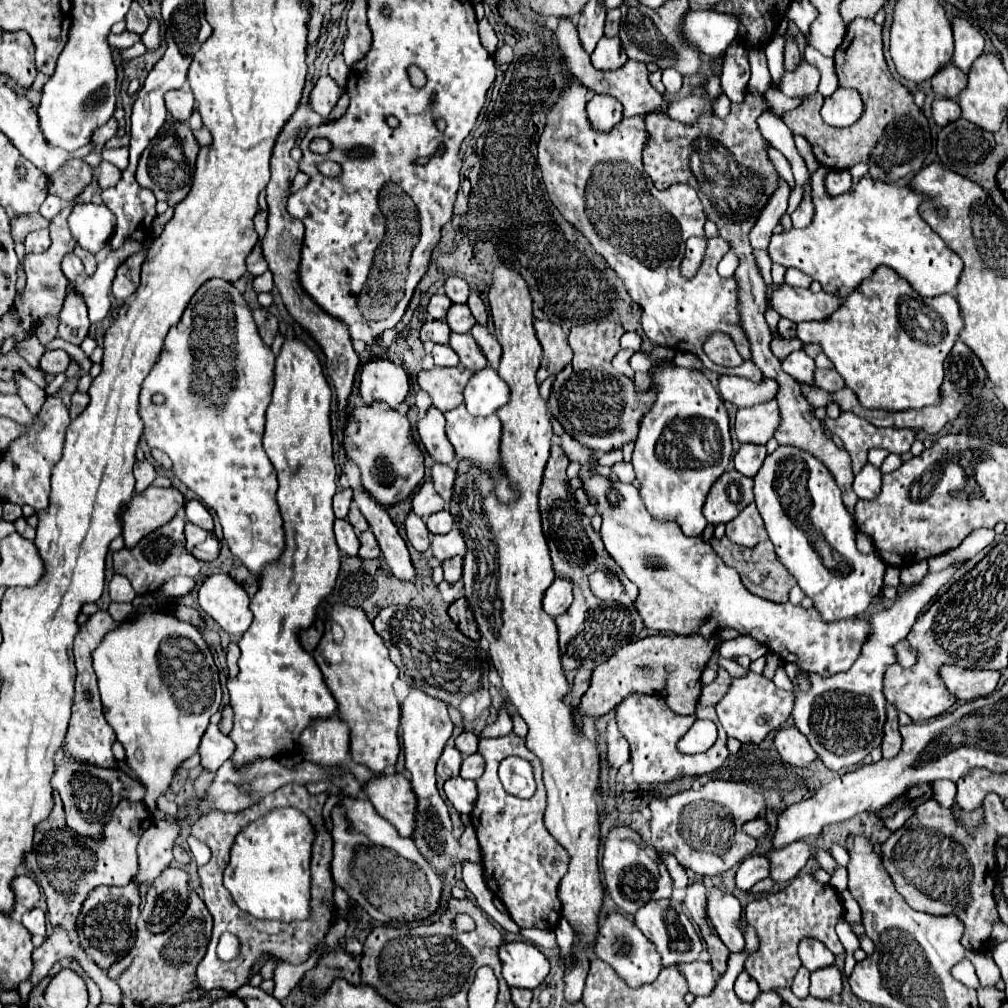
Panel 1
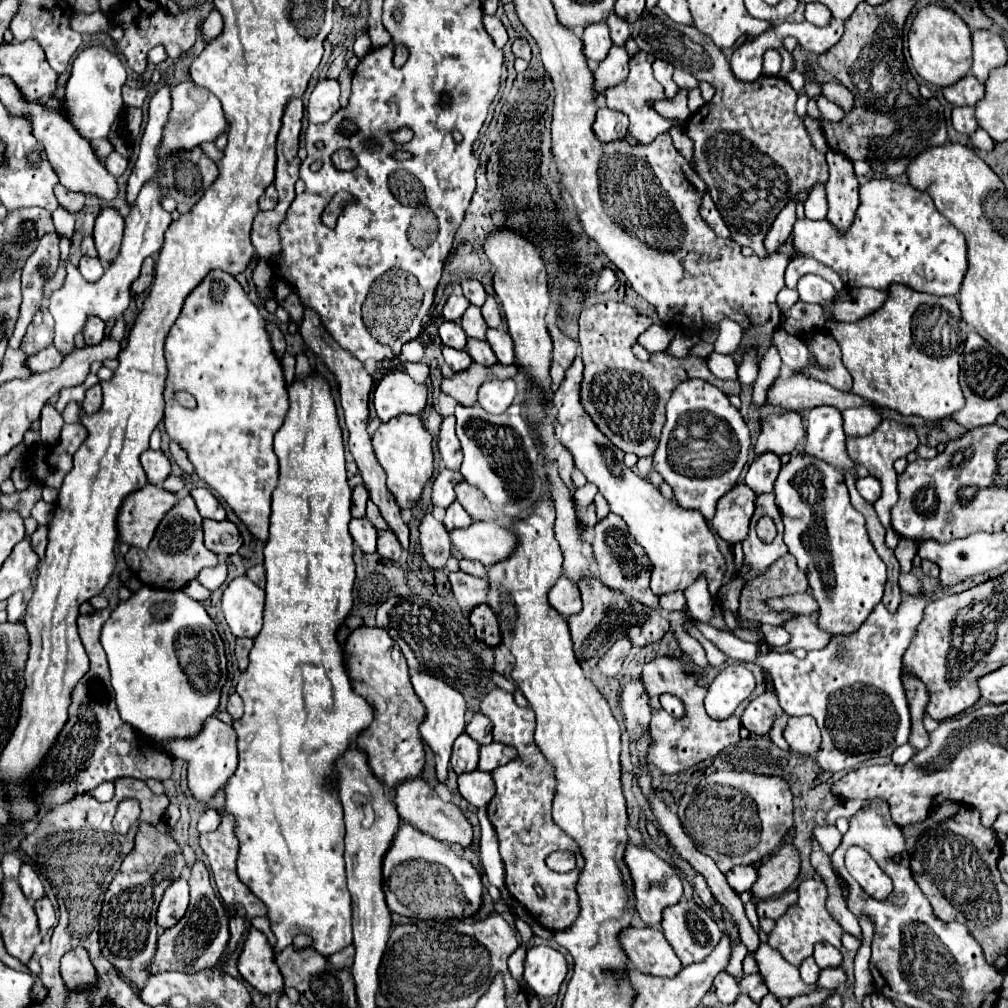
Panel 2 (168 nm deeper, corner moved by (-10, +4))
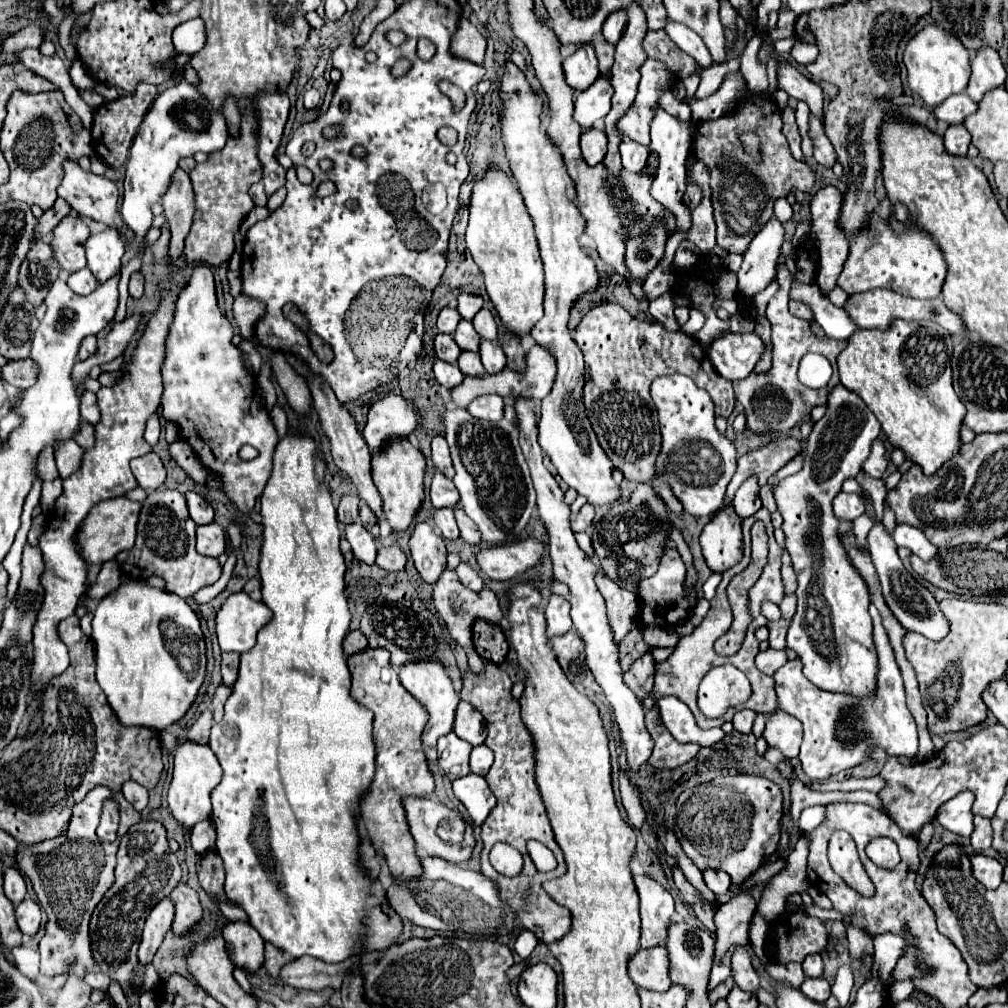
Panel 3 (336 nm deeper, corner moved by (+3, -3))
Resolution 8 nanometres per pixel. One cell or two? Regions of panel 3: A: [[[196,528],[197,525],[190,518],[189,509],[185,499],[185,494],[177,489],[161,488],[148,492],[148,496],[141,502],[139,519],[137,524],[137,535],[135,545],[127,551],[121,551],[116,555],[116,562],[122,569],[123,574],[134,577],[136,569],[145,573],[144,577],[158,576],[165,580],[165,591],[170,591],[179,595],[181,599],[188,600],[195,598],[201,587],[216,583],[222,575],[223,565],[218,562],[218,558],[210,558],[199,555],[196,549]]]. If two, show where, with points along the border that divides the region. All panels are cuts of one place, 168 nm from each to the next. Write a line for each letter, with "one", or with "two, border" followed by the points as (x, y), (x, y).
A: one

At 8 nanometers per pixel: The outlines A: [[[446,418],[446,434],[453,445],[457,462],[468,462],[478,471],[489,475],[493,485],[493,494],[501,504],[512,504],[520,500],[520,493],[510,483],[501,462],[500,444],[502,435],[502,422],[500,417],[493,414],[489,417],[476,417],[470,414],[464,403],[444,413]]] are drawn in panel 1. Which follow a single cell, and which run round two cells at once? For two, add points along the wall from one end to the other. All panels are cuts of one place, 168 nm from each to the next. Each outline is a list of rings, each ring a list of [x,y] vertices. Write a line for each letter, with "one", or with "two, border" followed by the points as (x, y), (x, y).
A: one

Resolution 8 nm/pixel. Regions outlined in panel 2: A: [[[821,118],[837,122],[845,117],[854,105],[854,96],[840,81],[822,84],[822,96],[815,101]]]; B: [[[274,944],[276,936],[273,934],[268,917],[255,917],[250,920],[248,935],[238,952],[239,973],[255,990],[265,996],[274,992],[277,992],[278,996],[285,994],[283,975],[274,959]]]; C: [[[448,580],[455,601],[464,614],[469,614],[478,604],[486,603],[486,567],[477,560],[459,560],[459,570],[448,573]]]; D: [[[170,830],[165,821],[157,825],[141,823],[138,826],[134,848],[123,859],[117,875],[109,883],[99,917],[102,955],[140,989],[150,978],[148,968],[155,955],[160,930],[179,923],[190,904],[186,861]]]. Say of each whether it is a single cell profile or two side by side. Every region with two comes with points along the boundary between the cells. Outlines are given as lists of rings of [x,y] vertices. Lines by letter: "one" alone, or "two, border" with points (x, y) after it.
A: two, border (822, 95), (836, 103), (845, 114)
B: two, border (249, 927), (254, 926), (266, 937), (273, 947)
C: two, border (459, 569), (472, 574), (485, 577)
D: two, border (184, 874), (175, 879), (162, 893), (155, 912), (155, 924), (159, 930)

